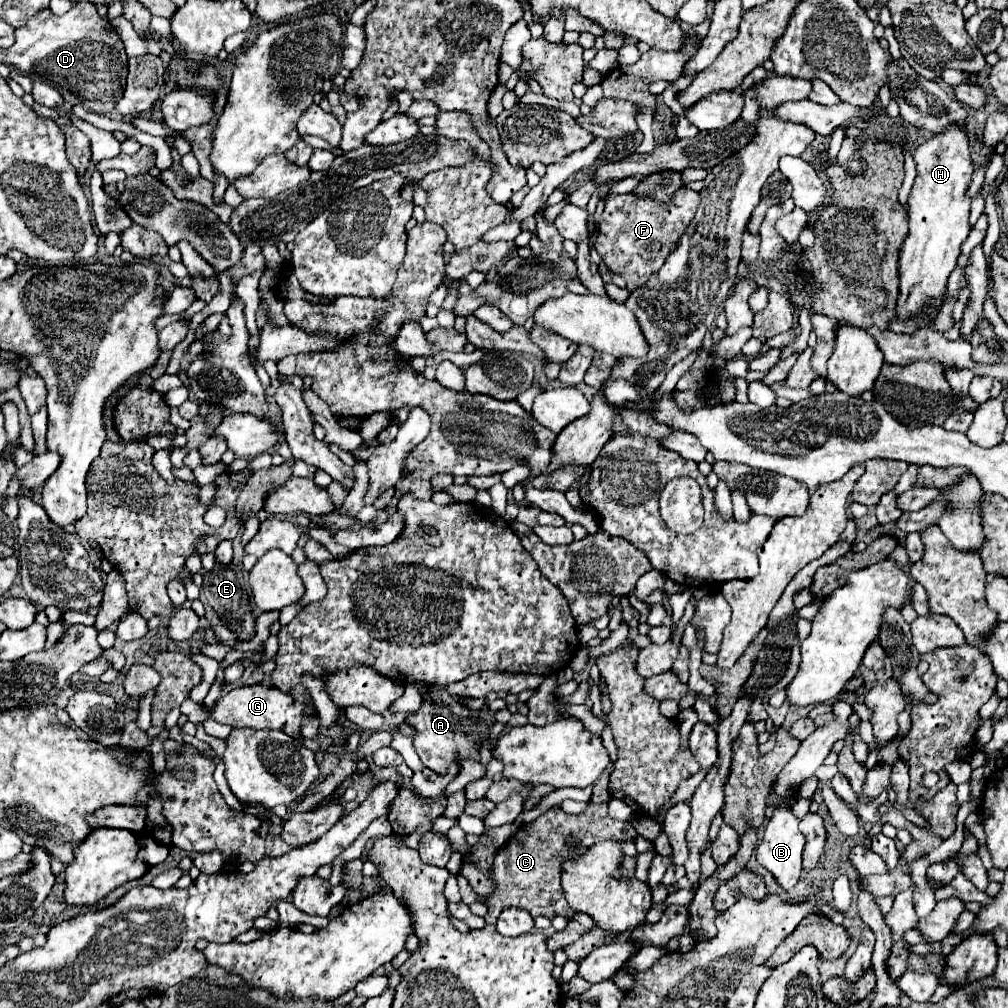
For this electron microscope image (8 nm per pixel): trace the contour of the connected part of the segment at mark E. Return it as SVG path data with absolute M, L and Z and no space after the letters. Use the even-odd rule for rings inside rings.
M216 563L206 575L204 575L204 585L202 585L202 595L208 601L208 605L218 613L220 621L224 627L228 627L234 633L240 633L236 641L244 643L250 641L256 635L256 615L250 603L250 585L248 585L248 573L240 563L230 563L222 565Z

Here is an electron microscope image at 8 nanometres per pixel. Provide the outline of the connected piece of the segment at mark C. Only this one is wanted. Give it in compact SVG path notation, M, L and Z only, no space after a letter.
M590 803L588 813L580 815L568 815L560 809L560 805L550 807L544 815L536 817L532 823L522 825L516 835L496 853L494 861L494 879L496 879L496 891L492 897L486 899L488 915L484 917L486 923L494 925L500 911L504 907L522 907L532 917L544 915L562 915L572 917L572 909L568 909L568 903L564 901L564 891L560 889L560 865L566 857L578 857L584 853L592 843L604 841L604 839L616 839L616 841L628 841L634 839L638 833L632 827L630 821L618 821L608 817L606 813L596 811L596 805Z

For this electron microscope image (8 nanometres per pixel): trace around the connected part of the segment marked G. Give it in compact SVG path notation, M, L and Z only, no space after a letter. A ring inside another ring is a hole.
M244 685L236 687L232 691L226 691L220 701L214 707L214 713L208 713L208 709L200 709L190 698L183 701L180 705L180 711L186 715L188 721L194 724L202 723L206 719L214 719L232 727L254 727L254 729L282 729L284 727L284 713L286 709L294 703L294 697L290 693L280 691L278 687L270 685Z

